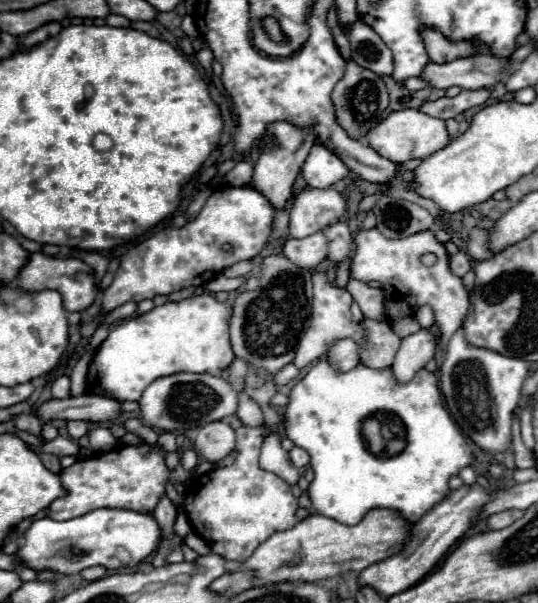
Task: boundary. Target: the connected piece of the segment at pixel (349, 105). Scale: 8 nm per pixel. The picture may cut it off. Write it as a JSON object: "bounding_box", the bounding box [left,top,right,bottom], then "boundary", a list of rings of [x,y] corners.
{"bounding_box":[332,59,388,139],"boundary":[[[350,59],[342,81],[338,81],[338,85],[334,87],[332,101],[334,101],[338,123],[346,129],[346,133],[350,137],[362,139],[382,119],[382,113],[388,107],[388,89],[386,89],[380,75],[376,75],[370,69],[360,67],[356,61]]]}

